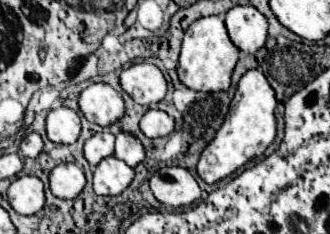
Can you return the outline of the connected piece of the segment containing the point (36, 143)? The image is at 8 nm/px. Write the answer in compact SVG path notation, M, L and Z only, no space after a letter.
M31 132L29 136L25 136L23 142L19 144L21 156L29 156L29 158L37 158L41 148L43 148L43 140L41 140L41 136L37 132Z

